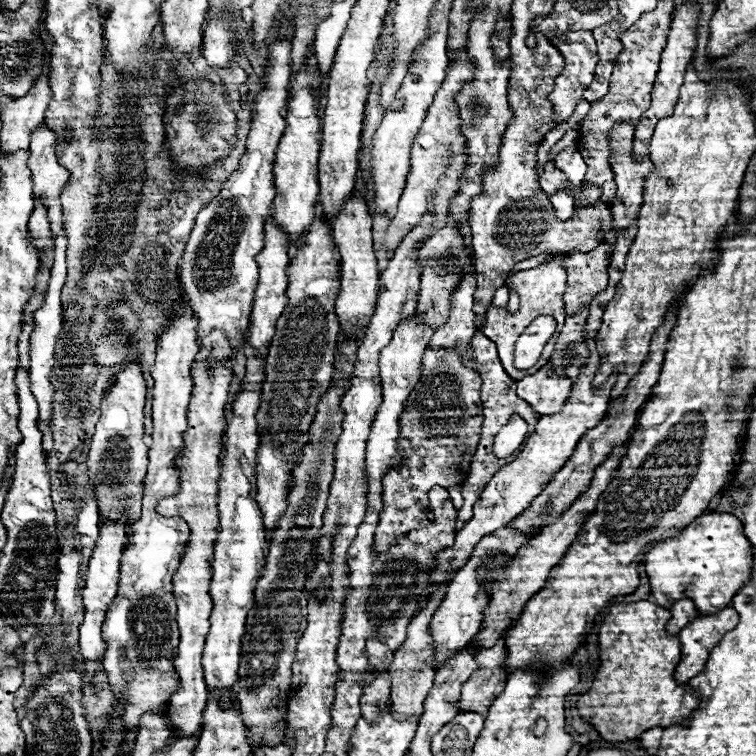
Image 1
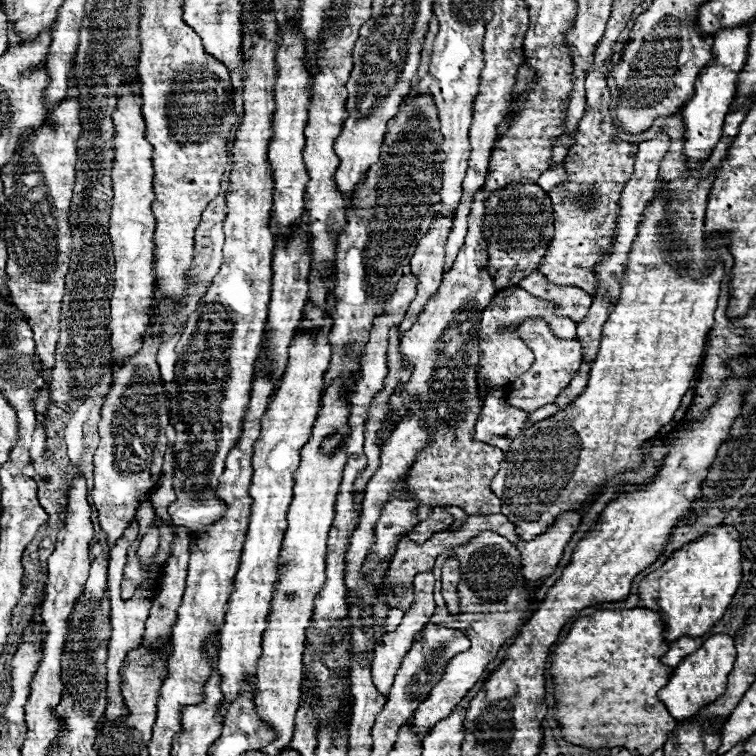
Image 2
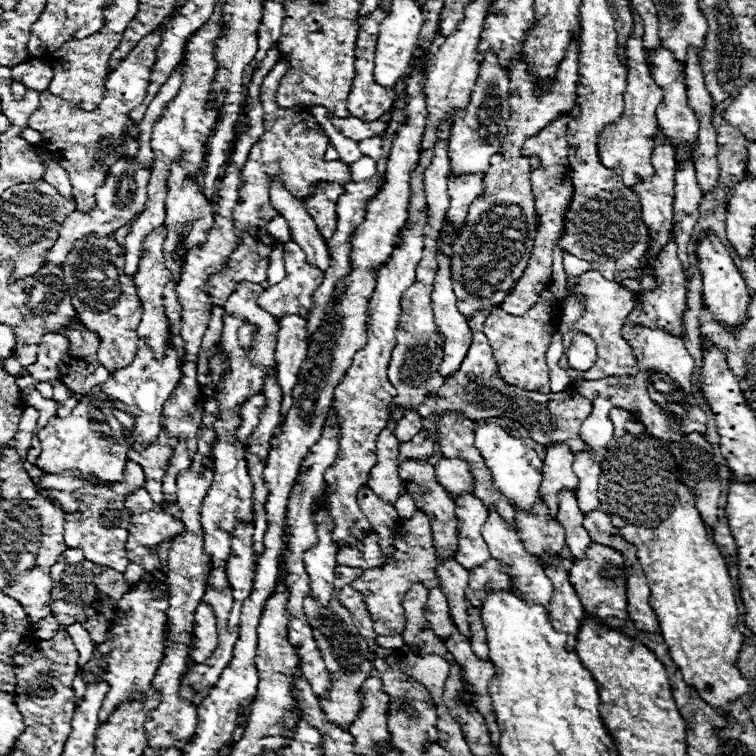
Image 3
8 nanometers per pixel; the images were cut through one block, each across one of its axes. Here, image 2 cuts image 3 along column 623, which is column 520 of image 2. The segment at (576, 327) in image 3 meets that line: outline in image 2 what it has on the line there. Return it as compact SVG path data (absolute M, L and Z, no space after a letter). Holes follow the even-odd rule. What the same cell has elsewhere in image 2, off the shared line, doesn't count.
M510 286L506 290L496 292L494 298L490 300L490 304L484 308L482 322L480 322L480 350L482 350L482 358L480 358L478 374L480 374L480 380L482 380L484 388L506 386L506 384L514 382L520 374L524 374L532 366L534 354L524 344L524 340L518 336L520 324L530 320L530 318L548 320L548 326L550 326L552 334L562 338L562 340L574 340L576 338L576 322L572 322L566 316L556 314L556 304L552 304L548 300L542 300L542 298L536 298L536 296L528 294L520 286Z

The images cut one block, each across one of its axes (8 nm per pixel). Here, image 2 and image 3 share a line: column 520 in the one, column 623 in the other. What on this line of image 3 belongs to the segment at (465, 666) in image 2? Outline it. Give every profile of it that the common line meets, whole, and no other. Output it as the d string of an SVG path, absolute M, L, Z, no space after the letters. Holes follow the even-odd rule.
M592 542L586 548L584 558L572 558L572 568L570 568L570 582L576 588L580 602L584 604L584 610L590 616L596 616L604 624L612 628L622 628L628 612L626 612L626 580L624 580L624 558L620 552L614 548L602 546Z

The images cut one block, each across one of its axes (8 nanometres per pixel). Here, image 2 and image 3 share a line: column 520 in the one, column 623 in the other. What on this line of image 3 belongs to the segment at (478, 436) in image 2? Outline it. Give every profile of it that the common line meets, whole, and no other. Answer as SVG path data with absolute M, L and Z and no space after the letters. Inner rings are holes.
M612 408L612 412L609 412L609 419L614 423L614 436L620 437L626 434L626 420L630 418L630 412L626 410L620 410L620 408Z

